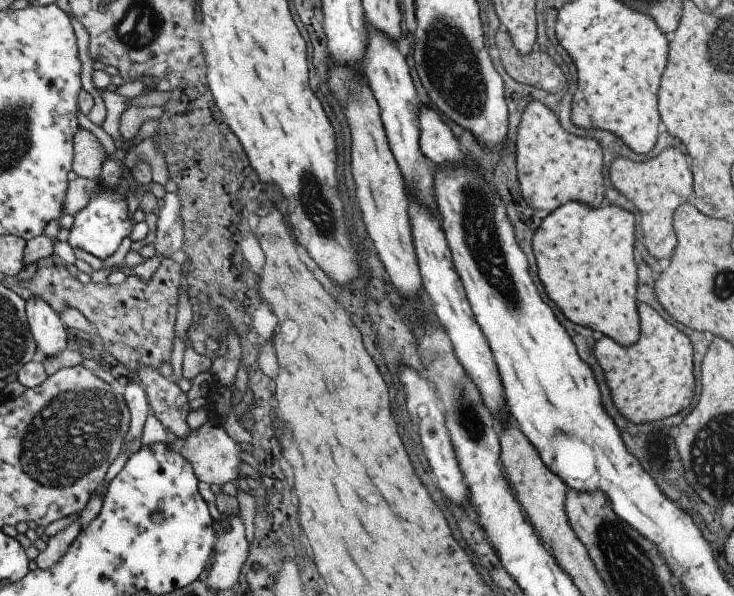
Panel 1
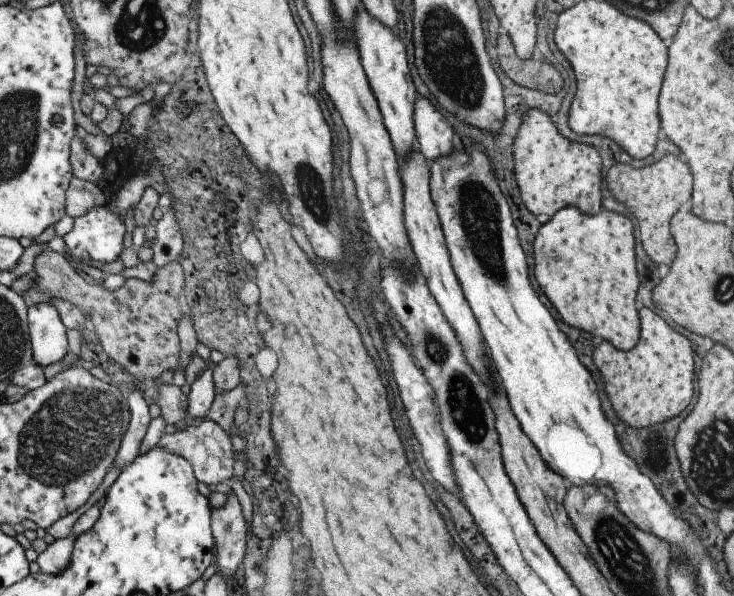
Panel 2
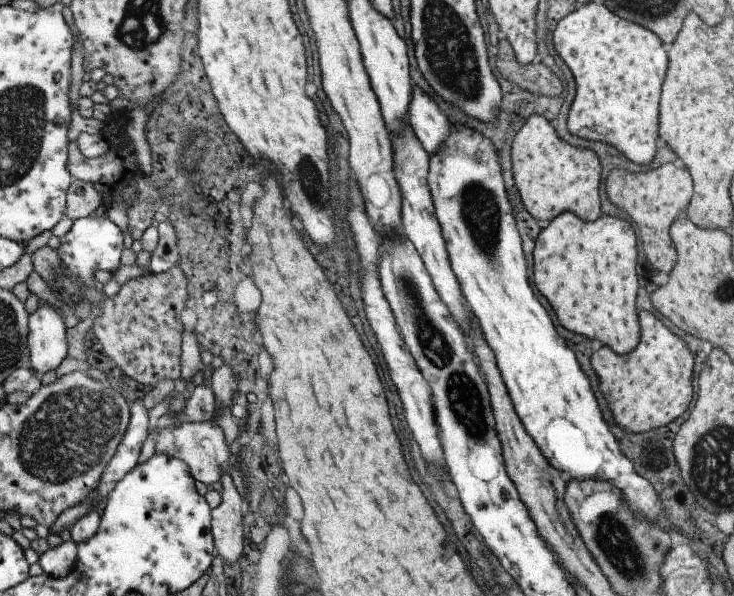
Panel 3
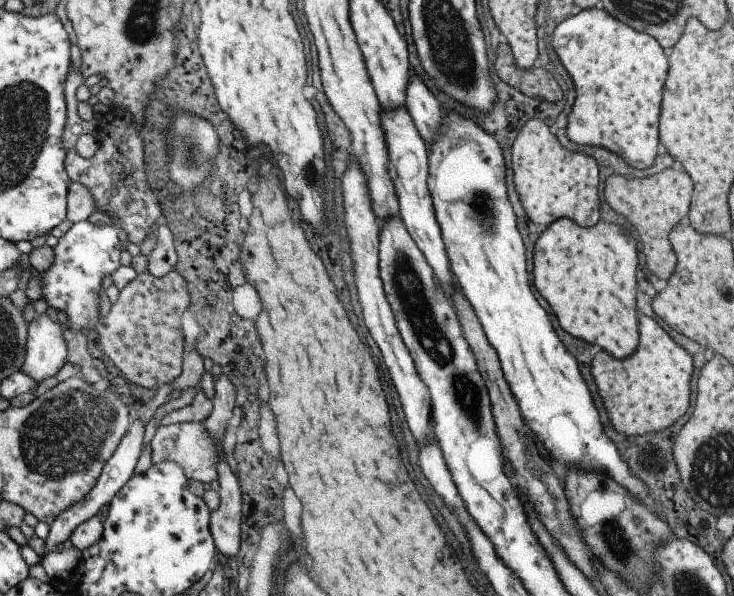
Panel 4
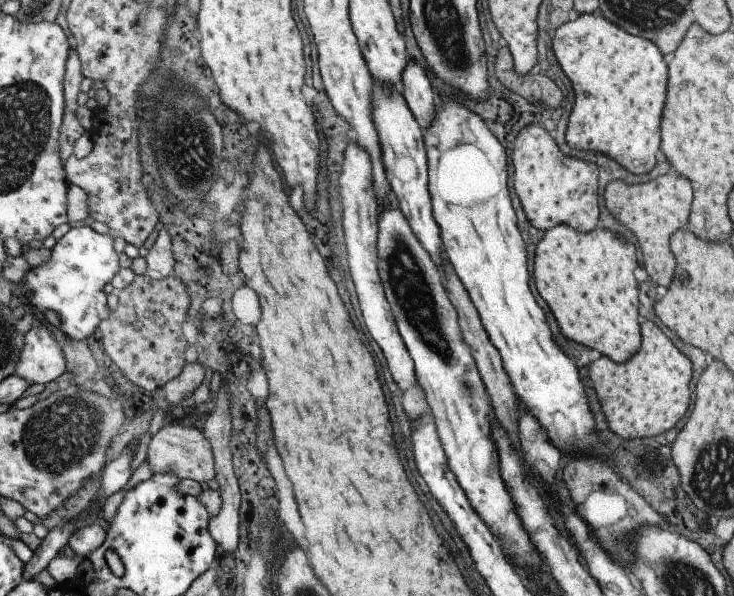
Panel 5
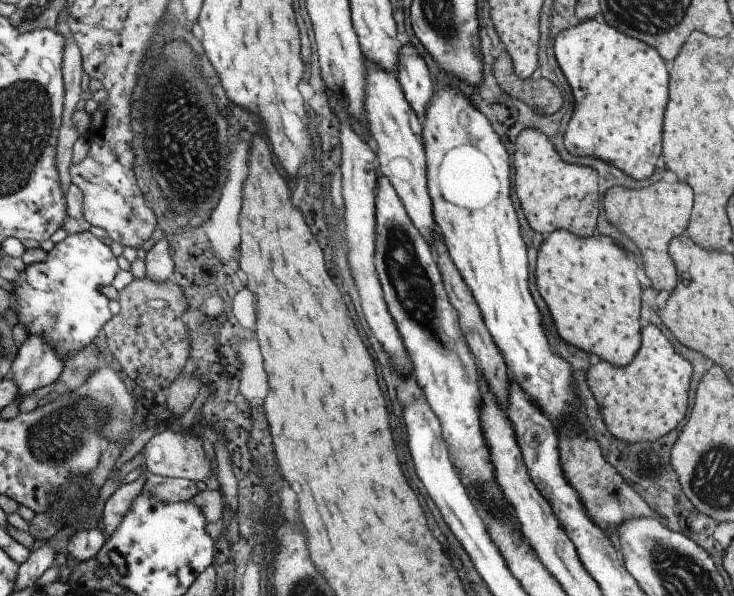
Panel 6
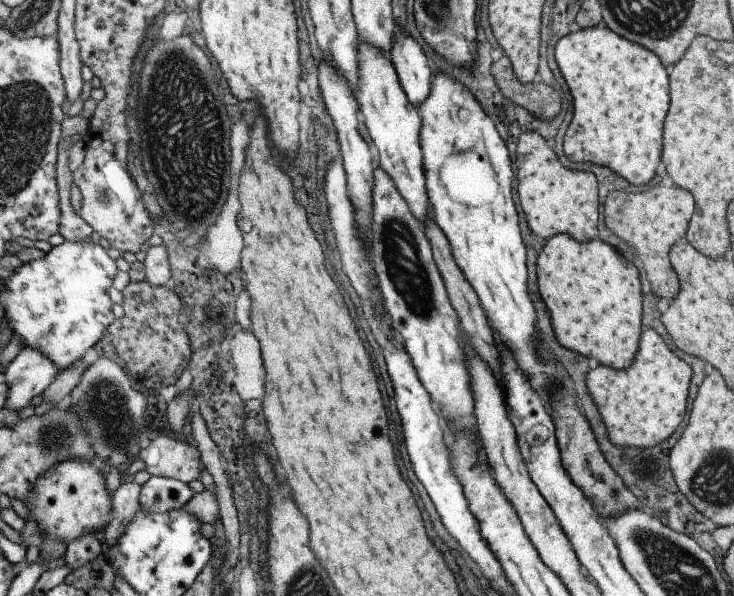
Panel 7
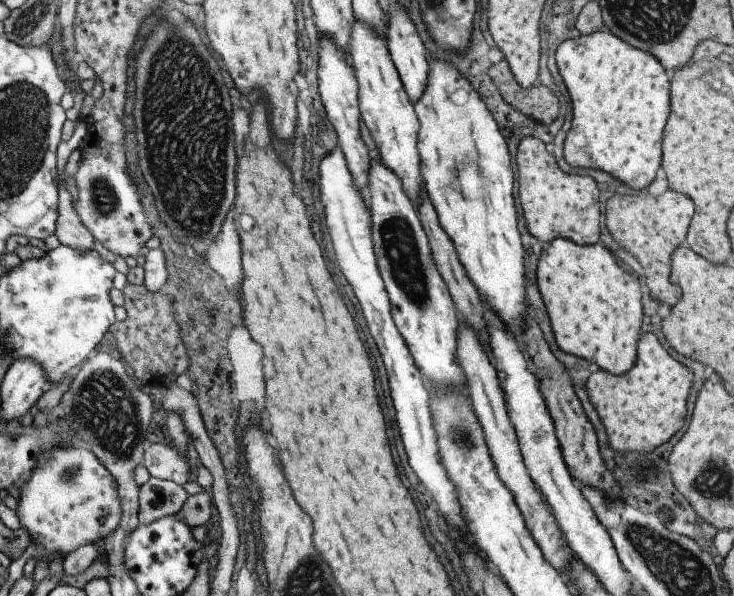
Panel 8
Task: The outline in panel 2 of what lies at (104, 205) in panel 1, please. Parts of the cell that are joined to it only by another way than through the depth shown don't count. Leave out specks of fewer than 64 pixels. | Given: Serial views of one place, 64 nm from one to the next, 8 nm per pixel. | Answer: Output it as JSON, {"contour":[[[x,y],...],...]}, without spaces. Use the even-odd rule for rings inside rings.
{"contour":[[[106,204],[101,207],[93,207],[88,211],[85,211],[81,216],[73,219],[71,230],[62,236],[64,242],[65,253],[64,258],[74,260],[79,264],[89,265],[89,260],[95,260],[95,262],[113,262],[118,259],[121,250],[121,240],[123,233],[125,232],[125,226],[123,222],[119,221],[117,216],[114,216],[108,209]]]}

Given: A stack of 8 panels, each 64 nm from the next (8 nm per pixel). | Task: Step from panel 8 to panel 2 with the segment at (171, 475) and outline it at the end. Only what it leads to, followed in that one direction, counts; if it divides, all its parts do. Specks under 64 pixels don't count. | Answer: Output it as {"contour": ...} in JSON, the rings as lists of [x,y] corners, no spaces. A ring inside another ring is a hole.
{"contour":[[[207,418],[193,424],[184,425],[182,429],[166,429],[159,437],[157,446],[167,452],[184,458],[192,468],[192,473],[198,483],[217,484],[227,482],[231,475],[239,472],[239,465],[233,460],[230,437],[212,420]]]}

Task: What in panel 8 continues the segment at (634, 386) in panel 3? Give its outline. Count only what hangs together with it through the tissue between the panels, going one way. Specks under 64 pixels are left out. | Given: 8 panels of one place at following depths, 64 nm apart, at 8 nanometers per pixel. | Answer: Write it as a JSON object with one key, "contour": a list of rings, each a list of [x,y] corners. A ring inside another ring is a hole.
{"contour":[[[640,333],[638,340],[637,360],[627,374],[611,376],[599,370],[585,382],[589,402],[604,426],[608,447],[620,453],[651,452],[667,442],[683,426],[685,398],[691,386],[691,371],[669,356],[653,333]]]}

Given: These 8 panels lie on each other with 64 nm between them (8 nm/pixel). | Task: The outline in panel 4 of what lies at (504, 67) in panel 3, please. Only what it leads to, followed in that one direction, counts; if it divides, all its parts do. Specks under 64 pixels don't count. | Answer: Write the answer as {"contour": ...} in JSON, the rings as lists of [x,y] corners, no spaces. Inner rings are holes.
{"contour":[[[503,40],[497,46],[493,67],[501,82],[509,84],[511,88],[517,88],[529,98],[543,98],[547,102],[557,102],[563,96],[561,89],[555,84],[555,79],[549,74],[543,74],[539,66],[531,66],[528,70],[515,66],[511,47]]]}

